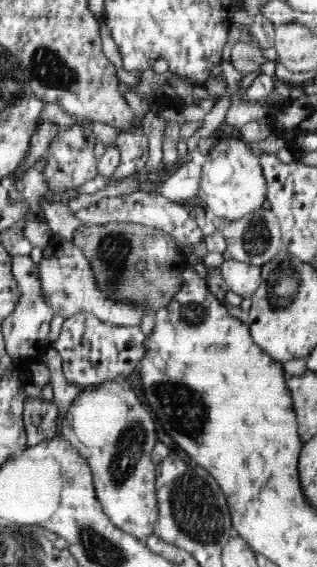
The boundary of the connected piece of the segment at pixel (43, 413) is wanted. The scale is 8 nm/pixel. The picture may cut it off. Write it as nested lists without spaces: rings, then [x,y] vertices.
[[[27,398],[23,410],[24,427],[27,432],[28,447],[56,436],[56,420],[59,416],[57,404],[42,398]]]

